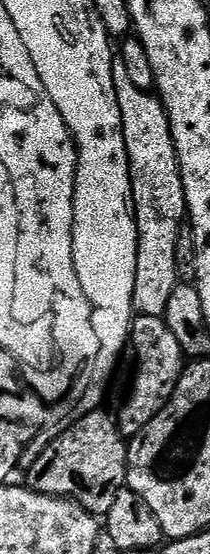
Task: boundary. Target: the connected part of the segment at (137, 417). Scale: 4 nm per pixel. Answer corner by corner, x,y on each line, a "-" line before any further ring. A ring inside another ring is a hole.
138,315
133,320
129,342
134,343
134,359
138,362
138,368
134,371
134,384
131,385
130,392
127,393
126,400
122,403
122,408
116,411
116,422
118,430
122,432
123,436
133,437
140,434
145,426
156,417
158,411
176,389
182,372
188,366
188,356
182,352
180,341
176,341
172,329
168,329
165,318
160,315

